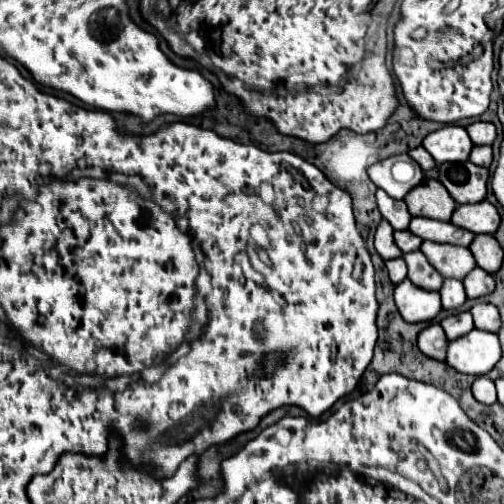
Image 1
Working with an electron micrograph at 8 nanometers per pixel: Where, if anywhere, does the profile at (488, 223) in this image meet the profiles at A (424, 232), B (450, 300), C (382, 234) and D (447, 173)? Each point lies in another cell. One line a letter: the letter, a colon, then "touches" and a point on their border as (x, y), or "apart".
A: touches (462, 227)
B: apart
C: apart
D: touches (471, 203)

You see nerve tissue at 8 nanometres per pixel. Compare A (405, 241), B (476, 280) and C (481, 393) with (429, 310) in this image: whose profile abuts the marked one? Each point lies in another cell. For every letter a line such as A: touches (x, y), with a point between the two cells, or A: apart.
A: apart
B: apart
C: apart

